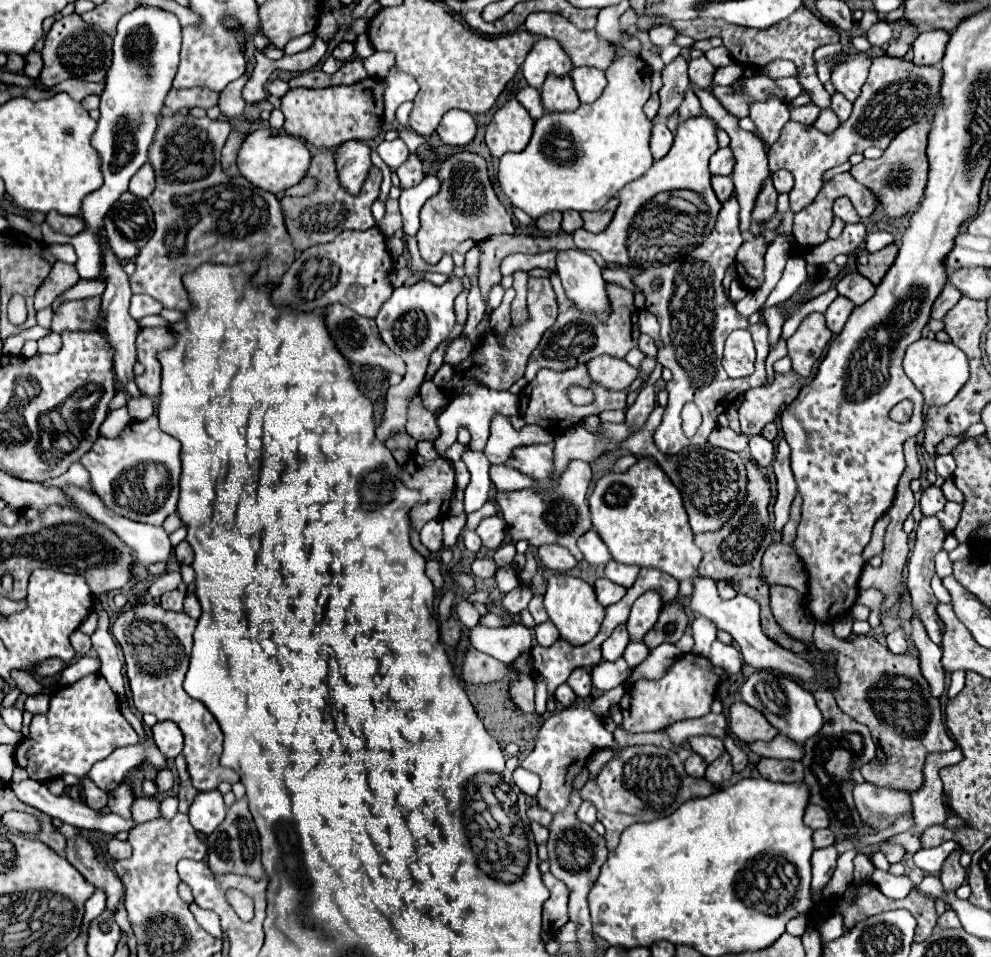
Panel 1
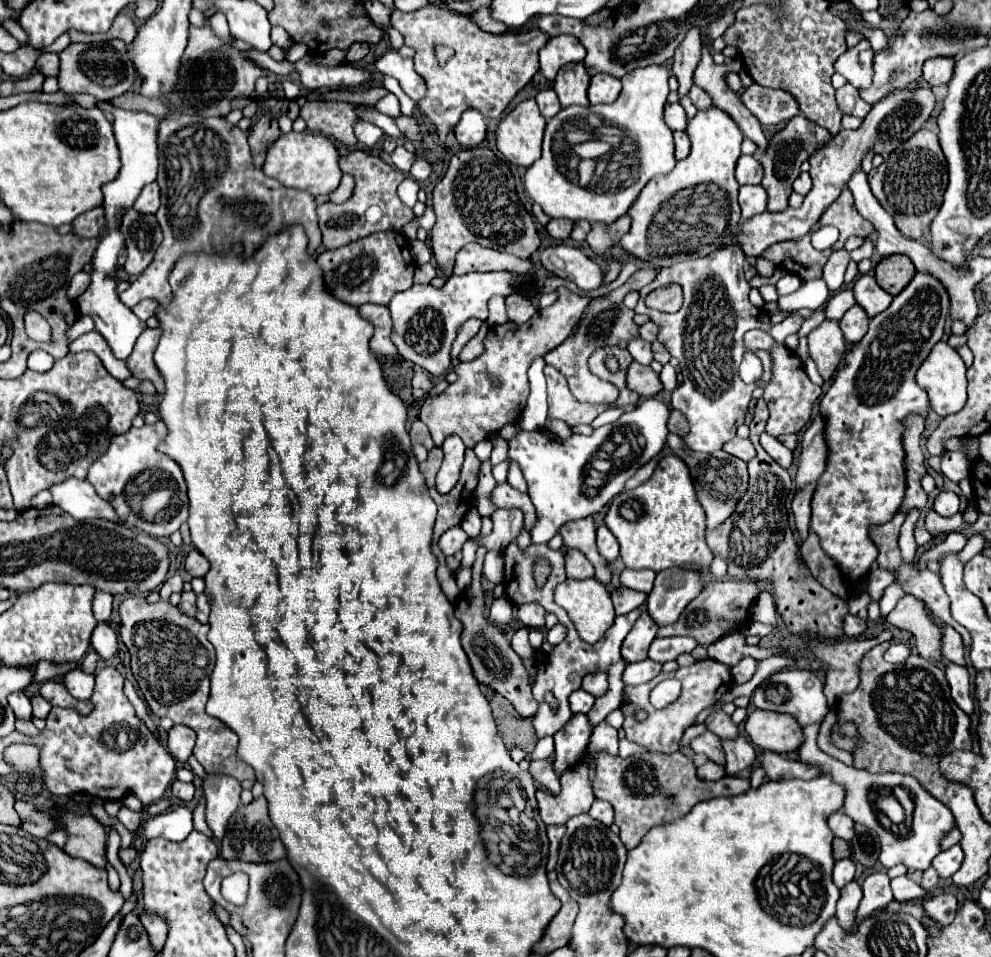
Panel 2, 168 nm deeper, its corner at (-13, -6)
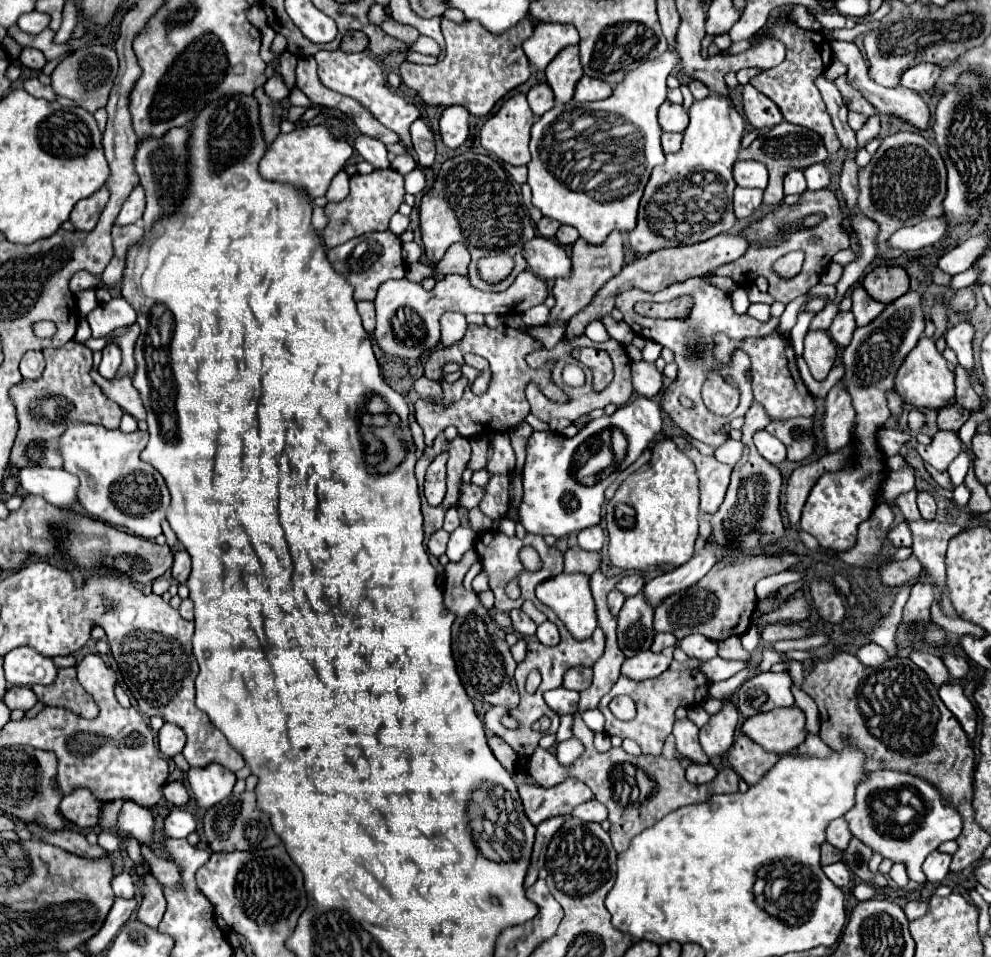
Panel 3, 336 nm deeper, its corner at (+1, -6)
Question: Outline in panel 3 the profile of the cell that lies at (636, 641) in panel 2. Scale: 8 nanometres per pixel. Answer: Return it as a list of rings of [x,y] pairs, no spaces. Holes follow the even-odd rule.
[[[635,594],[625,600],[617,616],[617,640],[625,656],[633,656],[641,650],[649,650],[655,638],[653,608],[645,594]]]

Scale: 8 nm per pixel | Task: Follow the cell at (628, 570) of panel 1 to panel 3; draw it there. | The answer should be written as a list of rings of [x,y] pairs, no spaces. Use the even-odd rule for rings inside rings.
[[[629,574],[629,576],[623,576],[619,582],[617,582],[617,590],[623,592],[625,596],[635,596],[643,590],[645,586],[645,578],[639,576],[639,574]]]

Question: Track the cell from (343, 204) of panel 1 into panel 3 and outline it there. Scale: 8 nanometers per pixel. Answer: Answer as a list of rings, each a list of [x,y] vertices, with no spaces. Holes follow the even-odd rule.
[[[391,168],[387,170],[373,170],[371,174],[355,174],[351,176],[351,192],[343,202],[327,204],[325,212],[329,216],[327,228],[321,232],[323,242],[327,248],[335,248],[345,244],[351,238],[357,238],[367,232],[381,232],[389,228],[389,218],[399,210],[403,204],[405,186],[403,176]]]

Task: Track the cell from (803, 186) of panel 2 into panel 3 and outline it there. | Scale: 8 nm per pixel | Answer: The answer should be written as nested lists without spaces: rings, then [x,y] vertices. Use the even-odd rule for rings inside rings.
[[[791,170],[785,176],[785,194],[803,194],[807,190],[807,180],[801,170]]]

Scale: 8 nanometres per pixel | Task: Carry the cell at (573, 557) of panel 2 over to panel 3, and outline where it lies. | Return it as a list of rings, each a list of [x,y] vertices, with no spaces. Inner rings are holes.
[[[569,548],[565,552],[565,570],[563,572],[567,572],[567,574],[581,572],[581,574],[591,576],[599,568],[601,568],[601,554],[599,552],[585,552],[581,548],[577,548],[577,550]]]

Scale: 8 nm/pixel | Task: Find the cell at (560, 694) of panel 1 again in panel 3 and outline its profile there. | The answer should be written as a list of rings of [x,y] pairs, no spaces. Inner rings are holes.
[[[555,688],[545,694],[545,702],[549,704],[551,710],[557,714],[575,714],[577,712],[577,702],[579,702],[579,692],[567,690],[567,688]]]

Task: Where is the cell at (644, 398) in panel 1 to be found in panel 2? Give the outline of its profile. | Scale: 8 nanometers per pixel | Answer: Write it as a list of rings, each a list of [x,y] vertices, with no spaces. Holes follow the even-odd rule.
[[[665,364],[663,372],[659,376],[661,376],[661,382],[663,382],[663,392],[675,390],[675,386],[677,386],[677,378],[675,378],[677,372],[675,372],[675,368],[671,364]]]

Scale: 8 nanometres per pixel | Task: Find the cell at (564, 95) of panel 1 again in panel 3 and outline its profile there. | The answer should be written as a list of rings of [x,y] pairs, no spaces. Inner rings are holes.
[[[565,46],[547,66],[547,82],[555,92],[557,104],[567,104],[573,98],[575,84],[583,76],[577,46]]]

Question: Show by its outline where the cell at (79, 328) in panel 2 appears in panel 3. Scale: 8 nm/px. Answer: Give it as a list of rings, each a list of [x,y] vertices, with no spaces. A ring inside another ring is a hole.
[[[117,298],[107,304],[99,304],[87,316],[87,322],[93,330],[93,338],[103,338],[121,326],[135,324],[135,318],[137,318],[137,314],[135,314],[133,306],[125,298]]]

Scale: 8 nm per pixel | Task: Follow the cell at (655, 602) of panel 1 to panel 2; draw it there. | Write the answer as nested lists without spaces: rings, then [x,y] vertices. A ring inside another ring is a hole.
[[[667,568],[655,578],[655,586],[647,598],[647,612],[659,628],[673,624],[683,608],[699,596],[701,588],[701,574],[683,568]]]

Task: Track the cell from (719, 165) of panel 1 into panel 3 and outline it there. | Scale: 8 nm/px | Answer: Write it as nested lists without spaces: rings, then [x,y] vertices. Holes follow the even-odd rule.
[[[747,160],[747,162],[737,162],[733,168],[733,176],[737,186],[741,188],[761,188],[765,190],[769,174],[765,170],[765,164],[755,162],[755,160]]]

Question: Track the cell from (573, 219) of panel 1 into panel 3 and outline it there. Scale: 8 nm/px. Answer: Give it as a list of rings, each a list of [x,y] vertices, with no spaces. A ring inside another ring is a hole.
[[[561,226],[561,228],[557,230],[555,238],[557,238],[557,242],[559,242],[561,246],[569,246],[569,244],[577,242],[579,234],[577,234],[577,230],[575,230],[573,226]]]

